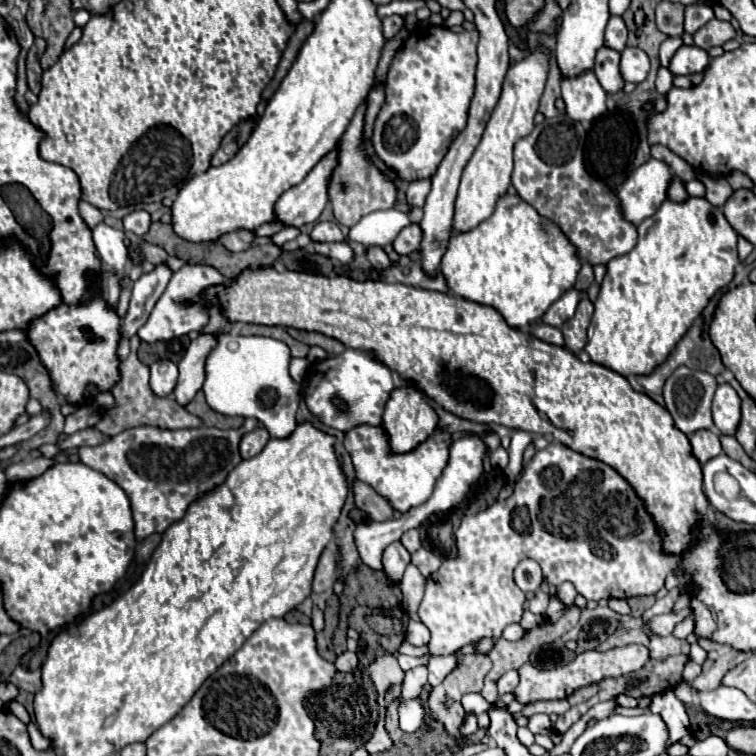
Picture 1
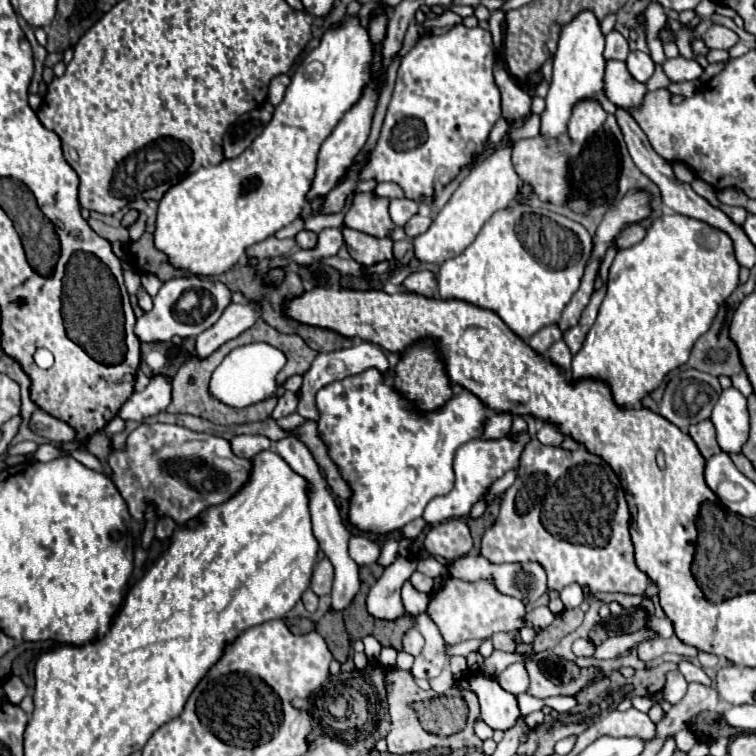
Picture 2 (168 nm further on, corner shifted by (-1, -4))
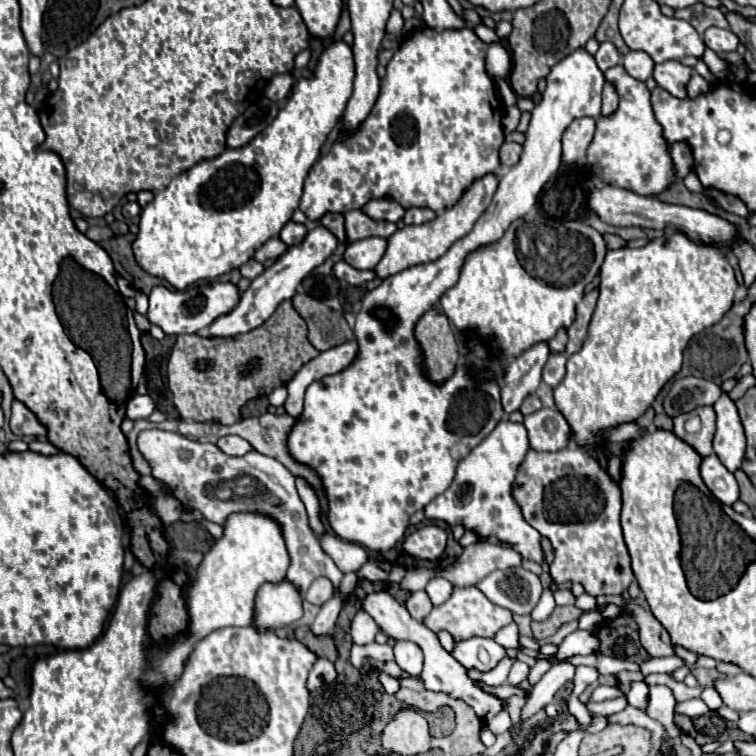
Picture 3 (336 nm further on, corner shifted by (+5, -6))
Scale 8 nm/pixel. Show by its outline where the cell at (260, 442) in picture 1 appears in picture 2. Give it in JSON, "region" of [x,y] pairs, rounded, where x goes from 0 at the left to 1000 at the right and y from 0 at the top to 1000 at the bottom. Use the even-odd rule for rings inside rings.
{"region":[[[312,577],[304,582],[304,587],[307,587],[307,595],[312,603],[331,608],[341,598],[354,595],[360,590],[360,582],[352,577]]]}

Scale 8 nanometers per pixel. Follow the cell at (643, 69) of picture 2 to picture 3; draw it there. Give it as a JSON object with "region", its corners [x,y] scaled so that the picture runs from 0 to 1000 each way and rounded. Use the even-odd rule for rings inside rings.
{"region":[[[831,69],[825,74],[825,90],[828,95],[841,103],[841,106],[854,106],[862,101],[862,93],[865,93],[865,82],[857,71],[852,69]]]}

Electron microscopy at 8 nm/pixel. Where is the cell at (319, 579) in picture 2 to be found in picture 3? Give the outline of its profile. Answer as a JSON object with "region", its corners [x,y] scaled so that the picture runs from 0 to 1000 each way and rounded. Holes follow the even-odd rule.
{"region":[[[421,765],[418,770],[413,770],[413,775],[407,778],[407,783],[405,783],[402,791],[405,791],[410,799],[426,802],[426,799],[434,796],[439,788],[442,788],[442,775],[439,775],[439,770],[437,770],[434,765]]]}

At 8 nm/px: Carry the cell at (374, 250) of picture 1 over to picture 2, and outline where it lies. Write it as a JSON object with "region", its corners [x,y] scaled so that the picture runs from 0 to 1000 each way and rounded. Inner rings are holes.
{"region":[[[452,302],[452,310],[455,310],[463,339],[474,349],[487,354],[487,352],[495,352],[511,344],[513,347],[521,344],[516,315],[495,315],[495,312],[484,312],[481,307],[463,304],[463,302]]]}

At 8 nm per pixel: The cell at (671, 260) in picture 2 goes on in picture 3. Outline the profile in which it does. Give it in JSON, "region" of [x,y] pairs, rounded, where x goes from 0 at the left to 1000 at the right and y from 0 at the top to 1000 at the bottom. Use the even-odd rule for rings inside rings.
{"region":[[[899,307],[878,310],[852,328],[807,331],[794,357],[794,392],[786,410],[778,450],[751,474],[749,497],[733,513],[735,540],[754,561],[757,582],[775,598],[794,587],[804,593],[799,571],[825,558],[841,558],[865,532],[876,511],[899,492],[905,460],[926,437],[944,431],[966,410],[976,373],[960,336],[950,325],[918,323]]]}

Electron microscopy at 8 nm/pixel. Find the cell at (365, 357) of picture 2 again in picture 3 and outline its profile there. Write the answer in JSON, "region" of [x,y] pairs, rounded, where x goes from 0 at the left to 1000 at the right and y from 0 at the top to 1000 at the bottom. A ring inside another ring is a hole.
{"region":[[[463,450],[450,458],[442,458],[439,463],[429,463],[418,474],[413,474],[413,479],[405,479],[389,495],[386,505],[378,508],[378,513],[381,513],[381,526],[376,532],[378,548],[384,548],[386,553],[394,553],[399,548],[402,519],[405,519],[407,508],[413,508],[415,503],[423,503],[429,497],[452,492],[471,474],[471,466],[474,466],[474,455],[471,455],[471,450]]]}

